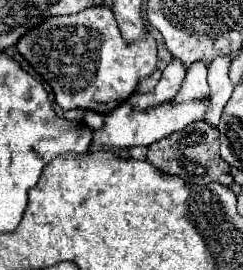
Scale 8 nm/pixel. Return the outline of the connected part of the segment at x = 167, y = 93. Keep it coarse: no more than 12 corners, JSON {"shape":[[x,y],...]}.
{"shape":[[173,58],[157,86],[135,92],[127,102],[139,110],[171,102],[185,70]]}

